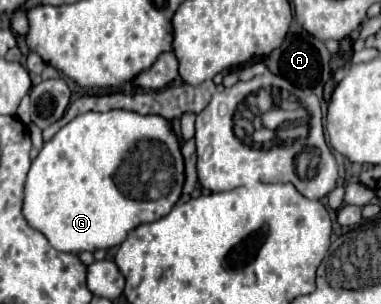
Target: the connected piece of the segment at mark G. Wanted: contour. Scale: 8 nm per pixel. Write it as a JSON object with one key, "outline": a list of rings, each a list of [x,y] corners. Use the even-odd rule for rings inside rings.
{"outline":[[[128,110],[86,112],[78,114],[72,122],[60,128],[32,160],[24,184],[22,214],[26,222],[32,228],[40,230],[56,250],[72,254],[84,250],[94,252],[98,248],[118,246],[120,242],[124,242],[132,228],[160,220],[164,214],[168,214],[180,198],[182,182],[184,164],[180,154],[180,142],[176,140],[170,124],[162,116],[142,116]],[[128,194],[160,194],[160,198],[138,200]]]}

